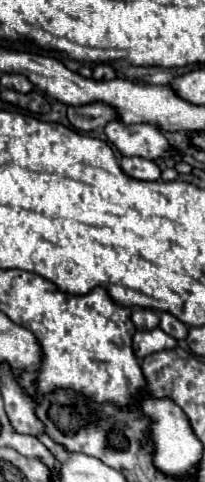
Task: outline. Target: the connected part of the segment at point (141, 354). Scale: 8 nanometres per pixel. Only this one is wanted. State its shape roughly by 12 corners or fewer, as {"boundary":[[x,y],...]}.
{"boundary":[[161,328],[137,332],[133,350],[139,360],[171,350],[177,340]]}

